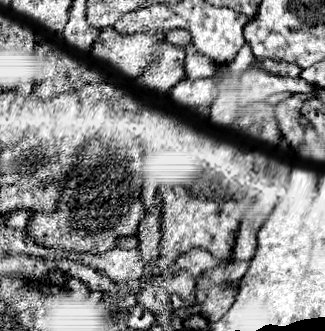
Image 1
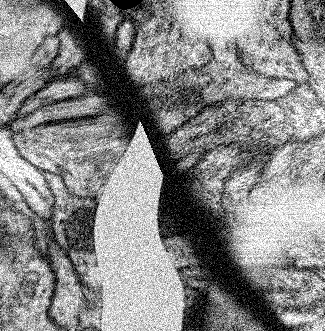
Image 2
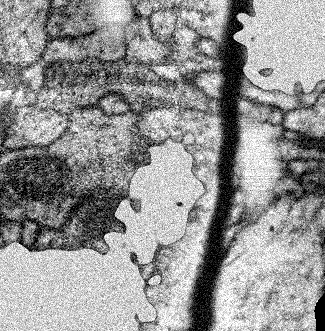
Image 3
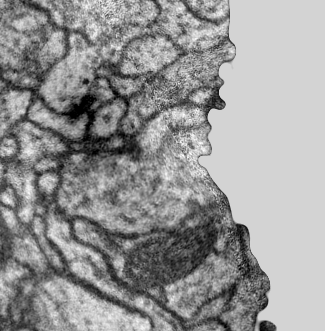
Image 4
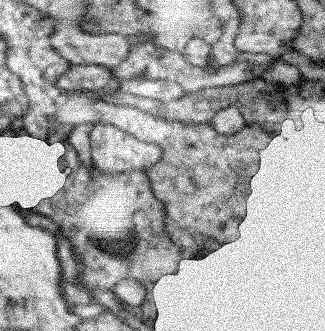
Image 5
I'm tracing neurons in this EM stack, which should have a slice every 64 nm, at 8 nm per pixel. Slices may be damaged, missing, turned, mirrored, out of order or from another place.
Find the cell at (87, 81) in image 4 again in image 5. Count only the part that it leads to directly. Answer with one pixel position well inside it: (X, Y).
(110, 51)

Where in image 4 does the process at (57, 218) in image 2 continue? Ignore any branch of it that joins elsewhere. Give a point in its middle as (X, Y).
(197, 261)

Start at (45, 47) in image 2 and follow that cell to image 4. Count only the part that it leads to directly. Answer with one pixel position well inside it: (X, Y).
(8, 149)

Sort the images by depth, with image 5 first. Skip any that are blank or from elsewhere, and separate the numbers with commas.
5, 3, 1, 4, 2

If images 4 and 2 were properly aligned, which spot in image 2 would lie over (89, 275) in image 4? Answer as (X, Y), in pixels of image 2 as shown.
(43, 215)

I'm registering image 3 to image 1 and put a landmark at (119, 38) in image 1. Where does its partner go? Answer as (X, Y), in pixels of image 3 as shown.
(155, 30)

